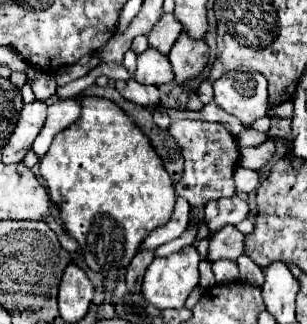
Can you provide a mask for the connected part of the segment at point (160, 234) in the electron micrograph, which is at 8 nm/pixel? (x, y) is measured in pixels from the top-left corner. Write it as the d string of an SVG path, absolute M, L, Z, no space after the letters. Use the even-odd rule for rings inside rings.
M177 198L177 202L175 202L175 212L173 212L171 220L169 220L167 224L155 228L155 230L141 242L139 252L143 252L143 250L155 250L155 248L159 248L161 244L165 244L165 242L169 242L169 240L179 238L179 236L185 232L187 224L189 224L189 204L187 204L185 198Z

